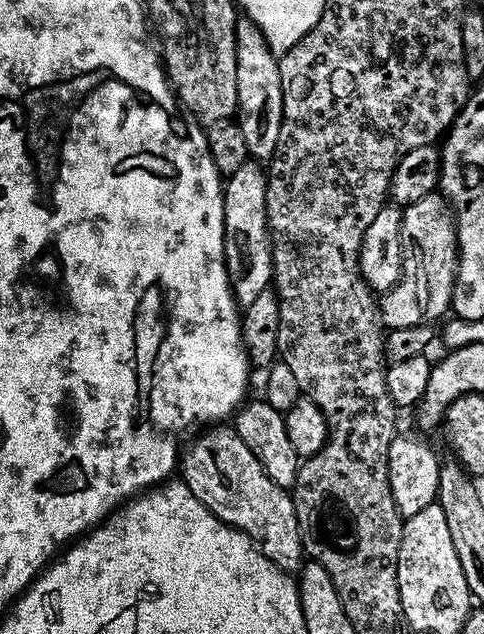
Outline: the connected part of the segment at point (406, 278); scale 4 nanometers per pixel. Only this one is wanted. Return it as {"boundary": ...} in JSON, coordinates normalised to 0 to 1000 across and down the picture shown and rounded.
{"boundary":[[[893,304],[870,311],[870,317],[853,317],[851,320],[839,322],[831,328],[833,347],[829,349],[829,393],[833,394],[833,423],[829,424],[829,438],[820,443],[820,450],[812,450],[812,456],[798,461],[789,467],[787,476],[783,478],[783,494],[787,498],[787,508],[793,517],[806,519],[810,516],[872,516],[876,513],[897,511],[897,503],[907,503],[915,495],[926,495],[932,483],[932,464],[936,462],[936,450],[944,438],[944,429],[948,424],[948,399],[944,380],[944,368],[940,366],[940,347],[936,344],[936,334],[921,314],[915,312],[913,306]]]}

